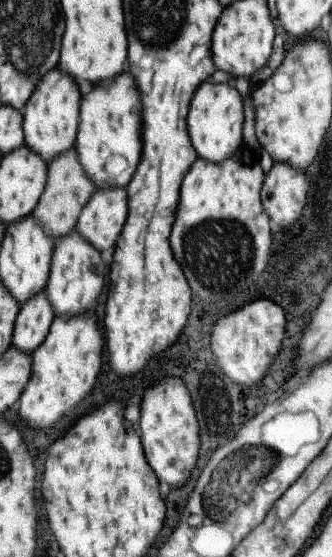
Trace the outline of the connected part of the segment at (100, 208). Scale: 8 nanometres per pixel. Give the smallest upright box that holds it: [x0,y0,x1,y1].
[75,187,127,252]

